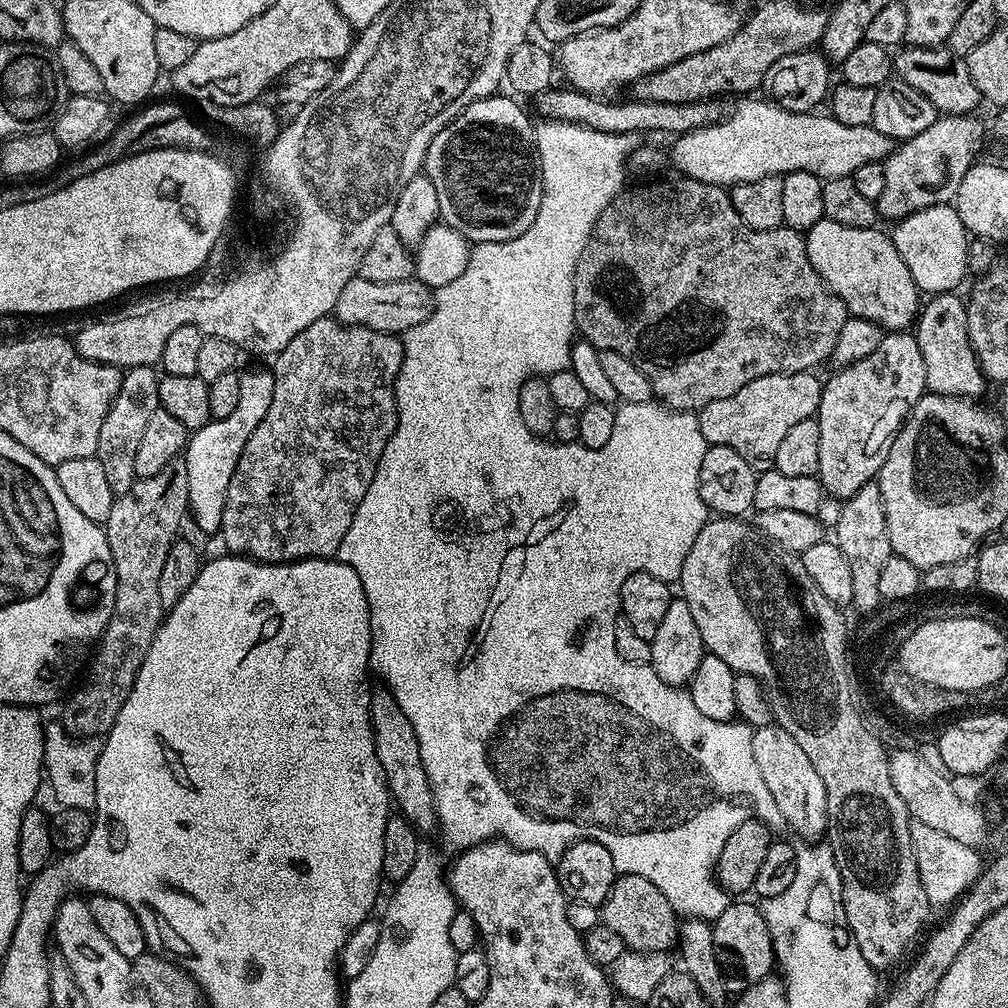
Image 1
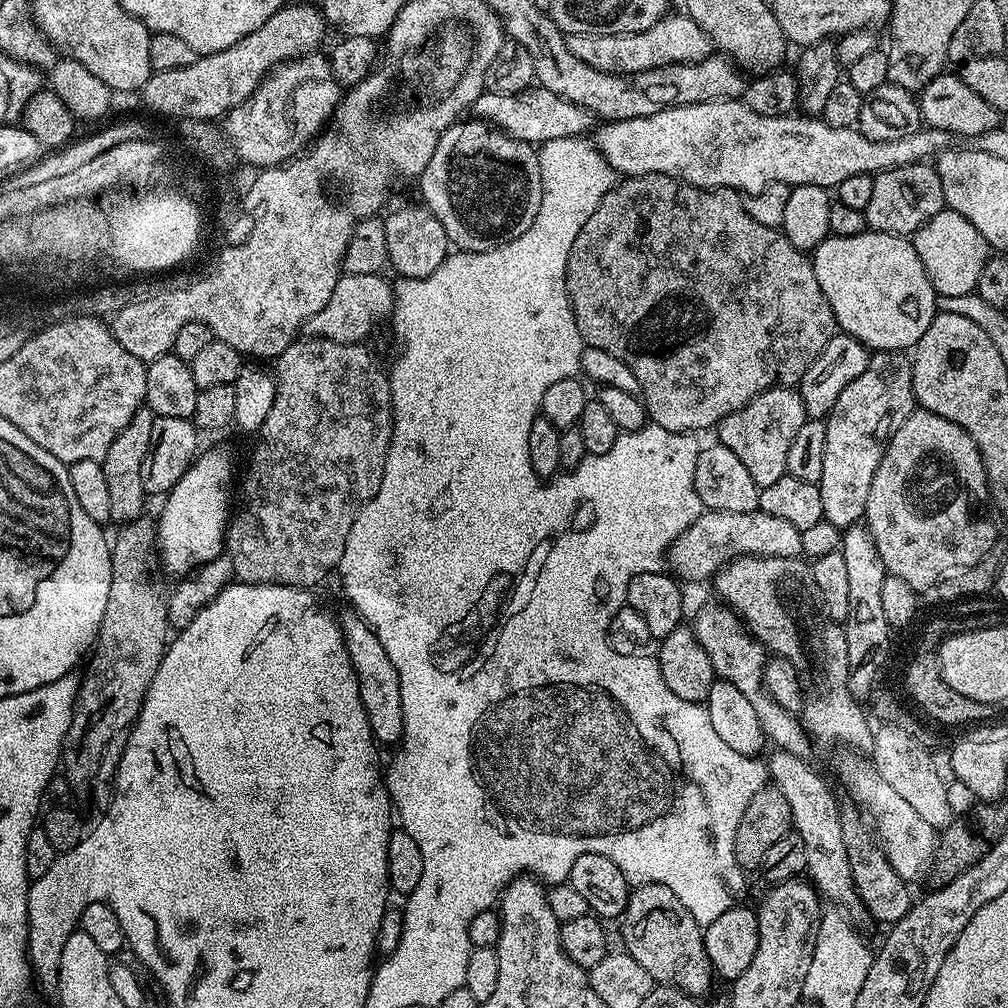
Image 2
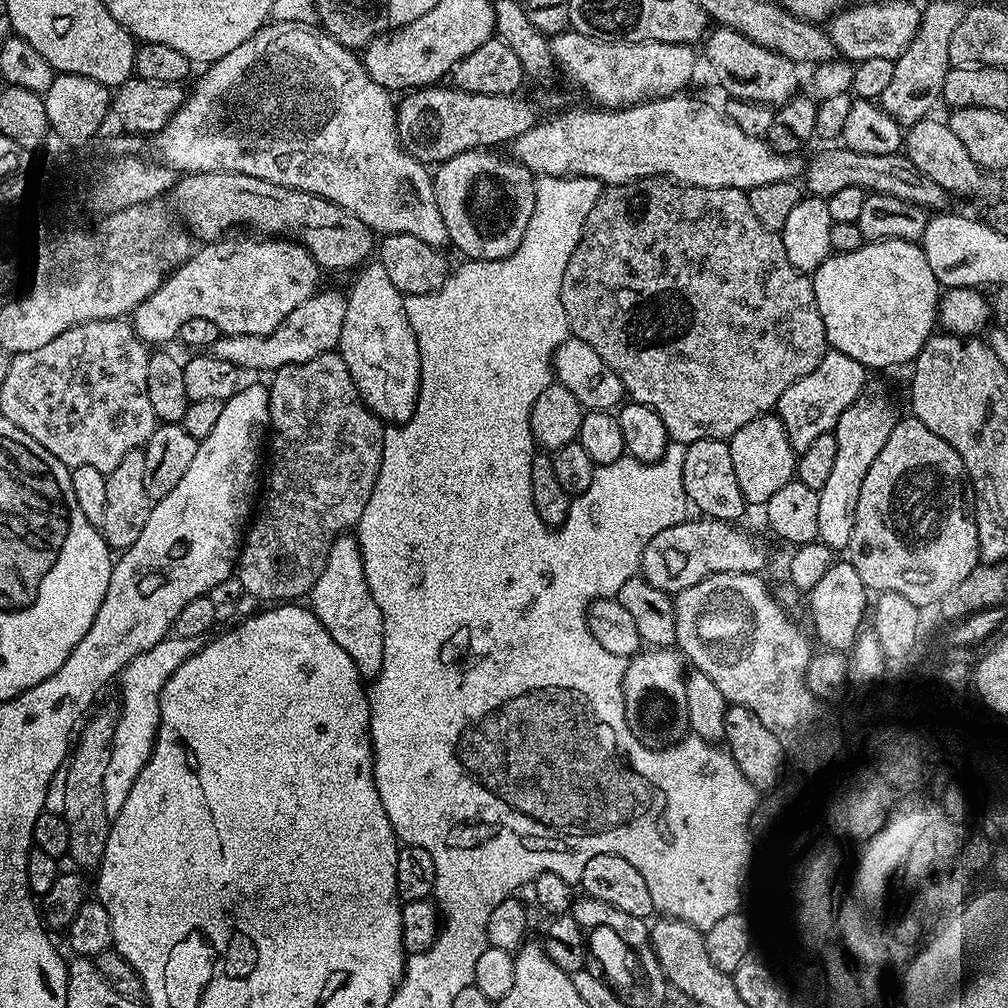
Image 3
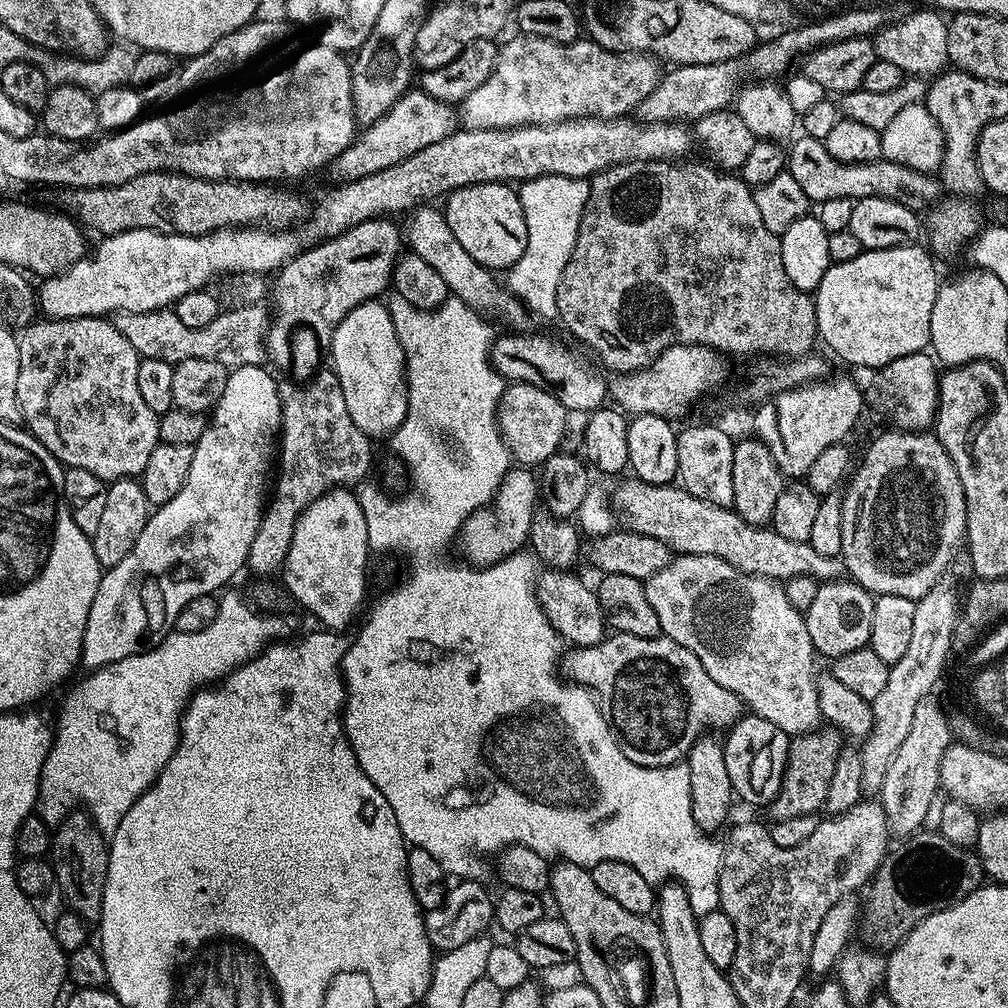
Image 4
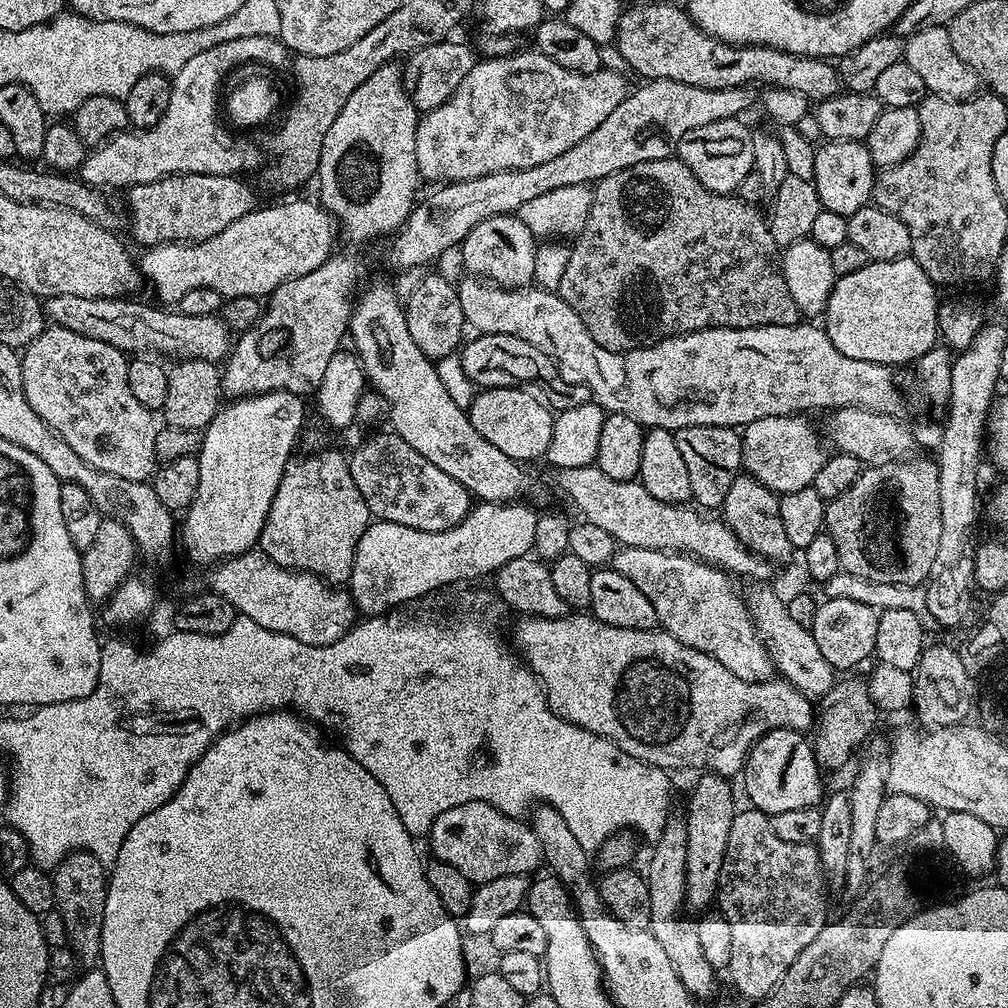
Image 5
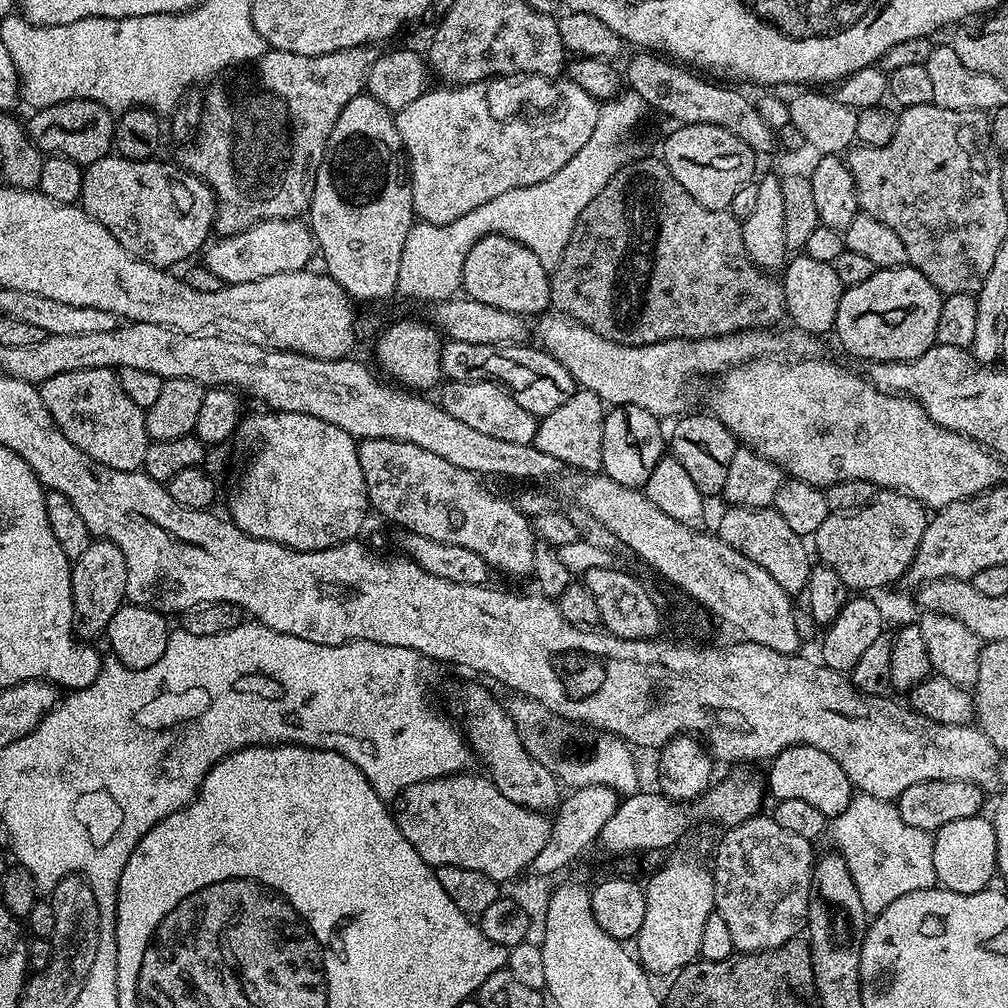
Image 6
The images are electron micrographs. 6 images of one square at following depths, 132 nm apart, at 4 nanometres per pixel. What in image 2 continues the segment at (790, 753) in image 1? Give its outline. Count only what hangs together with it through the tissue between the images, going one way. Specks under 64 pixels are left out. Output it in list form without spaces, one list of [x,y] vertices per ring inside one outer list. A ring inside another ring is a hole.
[[[775,749],[773,753],[771,758],[767,759],[766,770],[769,779],[790,804],[793,831],[797,832],[799,837],[802,838],[806,849],[807,866],[805,871],[809,881],[823,899],[832,900],[854,916],[865,917],[867,912],[864,908],[864,903],[861,902],[857,888],[854,886],[853,876],[850,874],[850,860],[846,855],[846,844],[843,841],[839,802],[836,802],[836,798],[825,780],[808,764],[809,761],[807,759],[780,749]]]

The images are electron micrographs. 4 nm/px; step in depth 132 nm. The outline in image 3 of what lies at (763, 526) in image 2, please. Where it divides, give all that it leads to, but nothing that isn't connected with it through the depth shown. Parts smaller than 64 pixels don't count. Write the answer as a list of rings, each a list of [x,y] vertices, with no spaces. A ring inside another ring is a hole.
[[[689,518],[683,520],[681,524],[670,526],[662,530],[662,534],[654,534],[648,539],[647,546],[642,550],[640,558],[639,575],[643,576],[650,586],[658,586],[658,590],[669,594],[681,592],[686,586],[694,586],[694,582],[700,582],[710,574],[718,572],[755,572],[763,573],[764,563],[768,556],[764,553],[764,548],[748,532],[736,528],[735,523],[727,520],[714,520],[711,518]]]

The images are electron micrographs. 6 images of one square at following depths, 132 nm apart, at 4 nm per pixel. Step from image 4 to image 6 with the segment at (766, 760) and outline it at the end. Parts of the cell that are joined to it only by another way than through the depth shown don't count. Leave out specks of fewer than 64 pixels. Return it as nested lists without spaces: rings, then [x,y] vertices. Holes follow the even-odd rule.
[[[805,744],[790,746],[772,757],[767,768],[766,788],[773,801],[798,798],[801,802],[811,802],[816,809],[822,810],[822,814],[829,818],[840,816],[842,810],[850,806],[854,789],[850,778],[846,778],[846,770],[842,770],[842,766],[838,766],[838,762],[830,758],[830,754],[814,746]]]

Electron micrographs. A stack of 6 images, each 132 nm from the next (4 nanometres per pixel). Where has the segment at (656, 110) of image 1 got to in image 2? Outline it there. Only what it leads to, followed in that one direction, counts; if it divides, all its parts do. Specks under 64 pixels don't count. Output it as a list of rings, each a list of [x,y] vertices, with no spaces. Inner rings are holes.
[[[539,86],[527,88],[525,92],[520,92],[517,96],[494,94],[485,90],[476,99],[474,116],[475,119],[500,129],[506,135],[533,146],[539,146],[547,140],[558,138],[570,138],[571,136],[580,138],[591,133],[594,128],[594,117],[591,112],[574,102],[566,102],[566,98]]]

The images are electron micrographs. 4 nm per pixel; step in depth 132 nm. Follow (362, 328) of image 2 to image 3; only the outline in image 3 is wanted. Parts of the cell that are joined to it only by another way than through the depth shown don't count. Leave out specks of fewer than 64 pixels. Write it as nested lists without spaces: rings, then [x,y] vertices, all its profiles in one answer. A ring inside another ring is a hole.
[[[317,291],[315,296],[302,302],[302,306],[295,308],[270,334],[221,335],[220,340],[212,344],[211,355],[222,358],[241,370],[253,368],[256,372],[268,374],[287,364],[310,362],[310,358],[318,358],[318,354],[335,352],[339,346],[342,322],[345,321],[347,300],[343,291]]]

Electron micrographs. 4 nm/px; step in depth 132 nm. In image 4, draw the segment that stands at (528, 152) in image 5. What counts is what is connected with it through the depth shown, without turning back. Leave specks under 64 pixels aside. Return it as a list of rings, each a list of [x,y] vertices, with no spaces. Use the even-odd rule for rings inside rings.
[[[527,34],[519,37],[521,40],[512,40],[506,43],[500,49],[500,58],[496,63],[494,74],[490,76],[478,88],[474,90],[474,94],[470,94],[470,98],[466,98],[463,104],[459,105],[458,112],[462,117],[462,124],[465,129],[469,128],[527,128],[534,124],[561,124],[564,120],[581,120],[583,116],[594,116],[598,120],[615,120],[617,118],[627,117],[629,114],[635,113],[636,108],[642,103],[646,97],[660,85],[662,72],[659,72],[657,61],[647,54],[625,54],[623,52],[611,52],[602,46],[598,46],[590,38],[581,38],[573,44],[559,44],[553,40],[546,38],[538,38]]]

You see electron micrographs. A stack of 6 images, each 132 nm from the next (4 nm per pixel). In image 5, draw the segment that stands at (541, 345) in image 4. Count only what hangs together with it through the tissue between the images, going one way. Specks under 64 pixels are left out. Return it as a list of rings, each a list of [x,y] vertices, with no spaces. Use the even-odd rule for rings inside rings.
[[[476,334],[473,337],[458,352],[462,370],[473,385],[481,389],[531,386],[556,410],[582,406],[592,400],[591,390],[584,384],[566,382],[552,357],[542,354],[538,346],[530,346],[530,342],[522,342],[522,338],[514,338],[510,334]]]

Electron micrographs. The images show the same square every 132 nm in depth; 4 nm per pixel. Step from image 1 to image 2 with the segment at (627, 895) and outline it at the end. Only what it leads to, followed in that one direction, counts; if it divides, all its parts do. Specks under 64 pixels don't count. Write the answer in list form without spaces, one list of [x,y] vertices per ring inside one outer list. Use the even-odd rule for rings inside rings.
[[[664,884],[633,887],[618,924],[620,940],[624,943],[621,944],[623,951],[632,955],[634,962],[641,964],[657,985],[677,988],[697,998],[707,997],[713,991],[714,973],[710,958],[706,958],[704,928],[696,921],[694,914],[678,902],[674,890],[666,890]]]

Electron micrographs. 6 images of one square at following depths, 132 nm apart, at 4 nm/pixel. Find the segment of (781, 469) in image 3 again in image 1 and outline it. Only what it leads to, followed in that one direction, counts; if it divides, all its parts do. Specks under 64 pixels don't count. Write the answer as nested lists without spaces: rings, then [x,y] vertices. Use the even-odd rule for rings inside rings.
[[[812,370],[766,374],[742,386],[738,394],[710,402],[698,413],[702,438],[706,438],[710,446],[730,446],[734,454],[742,454],[742,458],[746,458],[757,474],[767,472],[775,465],[778,445],[782,443],[784,435],[797,422],[813,419],[819,413],[822,380],[816,374]]]

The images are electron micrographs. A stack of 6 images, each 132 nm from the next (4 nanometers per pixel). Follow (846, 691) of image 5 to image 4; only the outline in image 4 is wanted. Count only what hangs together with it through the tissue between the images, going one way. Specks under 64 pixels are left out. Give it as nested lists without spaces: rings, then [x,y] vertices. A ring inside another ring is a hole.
[[[815,732],[795,737],[790,743],[787,764],[784,767],[782,786],[778,796],[768,806],[773,821],[785,821],[803,814],[819,813],[825,807],[828,787],[836,768],[841,741]]]

